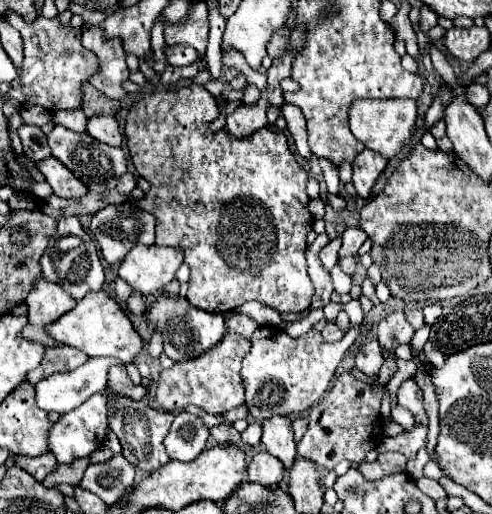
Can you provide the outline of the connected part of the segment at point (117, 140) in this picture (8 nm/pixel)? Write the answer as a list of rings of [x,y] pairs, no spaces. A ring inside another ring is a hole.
[[[109,115],[91,117],[87,121],[87,133],[91,137],[95,137],[97,141],[107,143],[111,147],[121,147],[121,143],[123,143],[123,135],[121,135],[119,123],[115,121],[115,117],[109,117]]]

